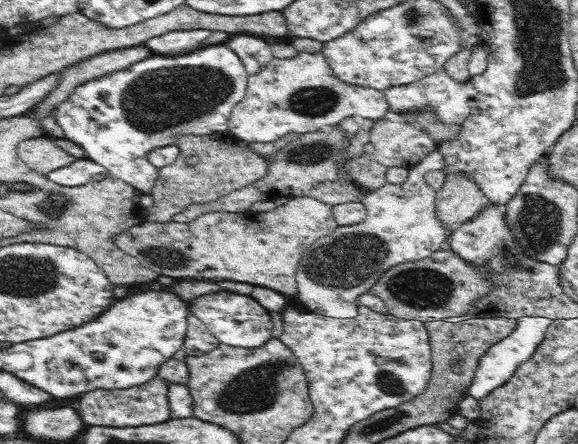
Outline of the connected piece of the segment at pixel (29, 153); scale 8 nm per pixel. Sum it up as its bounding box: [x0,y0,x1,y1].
[18,139,76,175]

